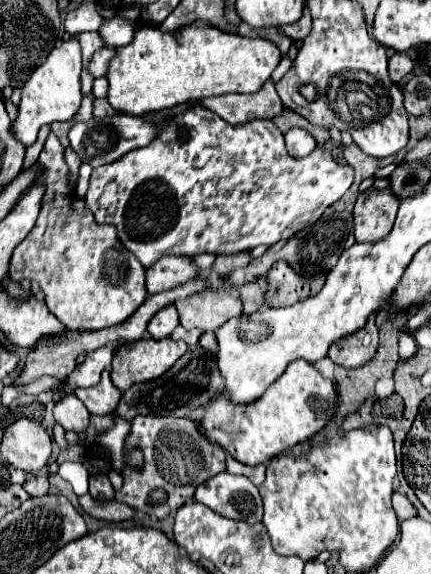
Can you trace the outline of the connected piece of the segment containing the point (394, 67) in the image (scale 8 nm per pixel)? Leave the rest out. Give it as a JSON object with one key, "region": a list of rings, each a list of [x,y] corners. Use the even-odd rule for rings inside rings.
{"region":[[[395,54],[389,60],[389,76],[393,82],[399,82],[401,78],[405,78],[411,70],[413,70],[415,62],[407,56],[407,54]]]}

